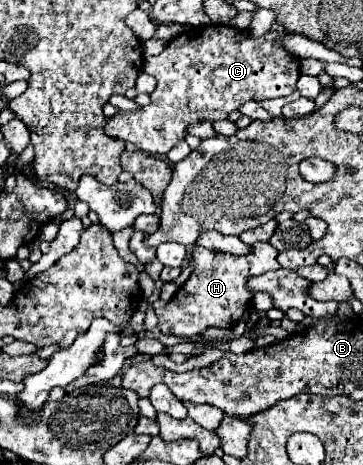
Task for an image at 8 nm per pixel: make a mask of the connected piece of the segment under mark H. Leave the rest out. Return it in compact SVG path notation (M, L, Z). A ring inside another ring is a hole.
M254 243L252 253L242 257L230 253L216 255L210 249L200 249L200 245L196 245L190 257L190 263L194 267L188 281L178 289L170 303L166 303L162 309L156 309L156 315L160 319L160 331L164 335L188 337L202 333L210 325L226 327L228 321L238 321L240 315L250 307L252 299L246 289L246 279L250 275L260 275L270 269L280 269L276 255L278 251L270 243Z

